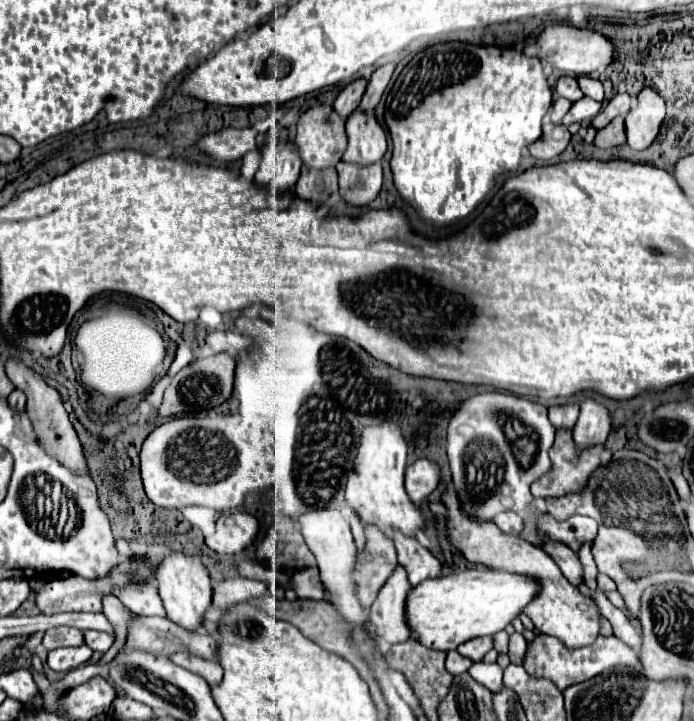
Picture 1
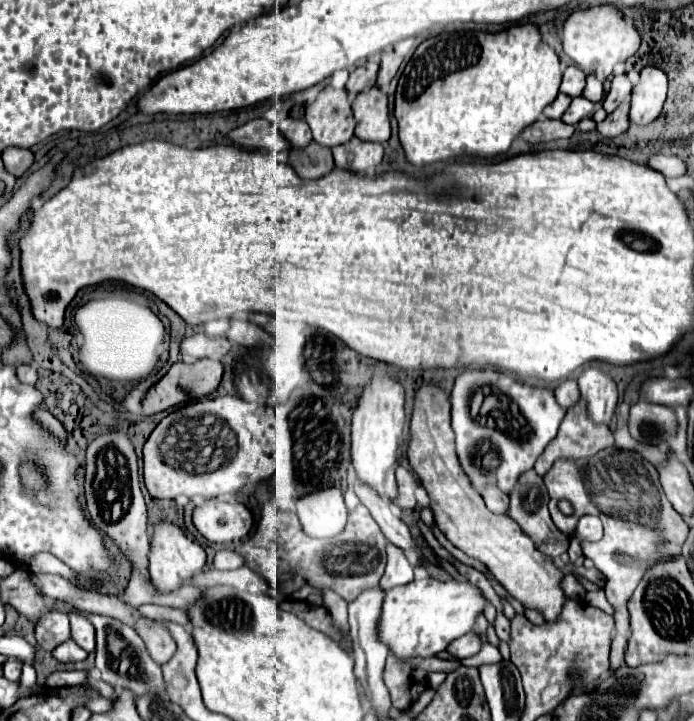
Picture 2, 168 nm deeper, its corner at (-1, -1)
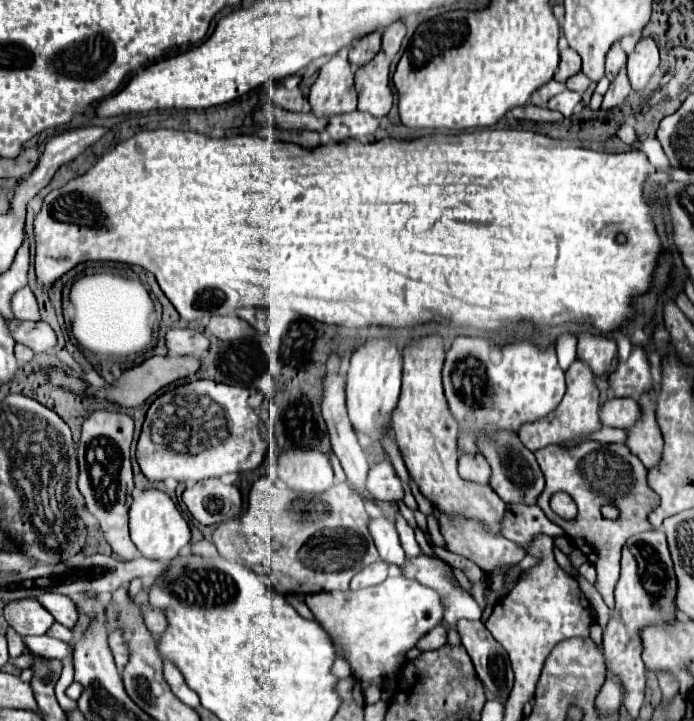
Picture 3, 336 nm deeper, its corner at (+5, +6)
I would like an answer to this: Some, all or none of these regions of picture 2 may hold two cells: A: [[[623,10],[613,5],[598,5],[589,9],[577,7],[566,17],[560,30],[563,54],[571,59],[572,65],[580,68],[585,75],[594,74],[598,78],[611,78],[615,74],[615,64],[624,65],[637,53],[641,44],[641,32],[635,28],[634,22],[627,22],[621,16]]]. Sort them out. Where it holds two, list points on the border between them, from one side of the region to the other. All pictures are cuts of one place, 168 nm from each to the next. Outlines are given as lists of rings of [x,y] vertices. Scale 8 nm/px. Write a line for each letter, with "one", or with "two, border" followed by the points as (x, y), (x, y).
A: one

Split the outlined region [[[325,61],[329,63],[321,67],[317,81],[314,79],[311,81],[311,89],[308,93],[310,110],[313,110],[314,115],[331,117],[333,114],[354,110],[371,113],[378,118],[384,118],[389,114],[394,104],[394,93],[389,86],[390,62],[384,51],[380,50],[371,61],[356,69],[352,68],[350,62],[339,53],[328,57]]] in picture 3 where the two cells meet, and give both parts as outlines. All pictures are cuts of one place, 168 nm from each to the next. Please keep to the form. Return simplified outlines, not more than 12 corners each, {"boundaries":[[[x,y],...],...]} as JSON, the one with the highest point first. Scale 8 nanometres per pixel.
{"boundaries":[[[382,50],[354,72],[357,110],[384,118],[394,104]],[[339,53],[311,81],[317,117],[357,110],[355,69]]]}

